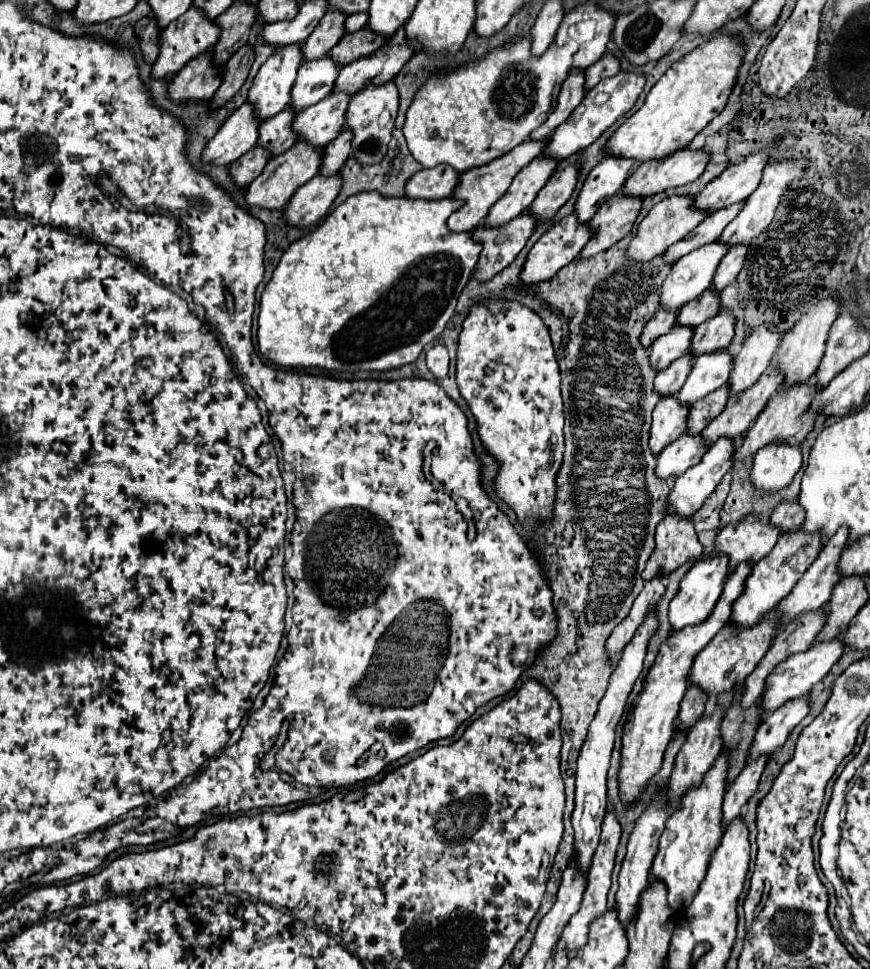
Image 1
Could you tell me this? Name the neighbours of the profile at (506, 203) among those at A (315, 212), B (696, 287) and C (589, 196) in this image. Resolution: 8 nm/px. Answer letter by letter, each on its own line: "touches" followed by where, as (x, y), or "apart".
A: apart
B: apart
C: apart

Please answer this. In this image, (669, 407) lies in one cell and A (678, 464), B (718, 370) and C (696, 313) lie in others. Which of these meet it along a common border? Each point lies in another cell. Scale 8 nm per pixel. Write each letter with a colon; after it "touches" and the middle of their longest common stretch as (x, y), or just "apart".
A: touches (672, 442)
B: touches (681, 401)
C: apart

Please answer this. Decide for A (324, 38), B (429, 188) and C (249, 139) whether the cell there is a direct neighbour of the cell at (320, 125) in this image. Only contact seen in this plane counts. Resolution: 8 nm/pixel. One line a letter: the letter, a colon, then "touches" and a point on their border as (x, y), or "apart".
A: apart
B: apart
C: apart

